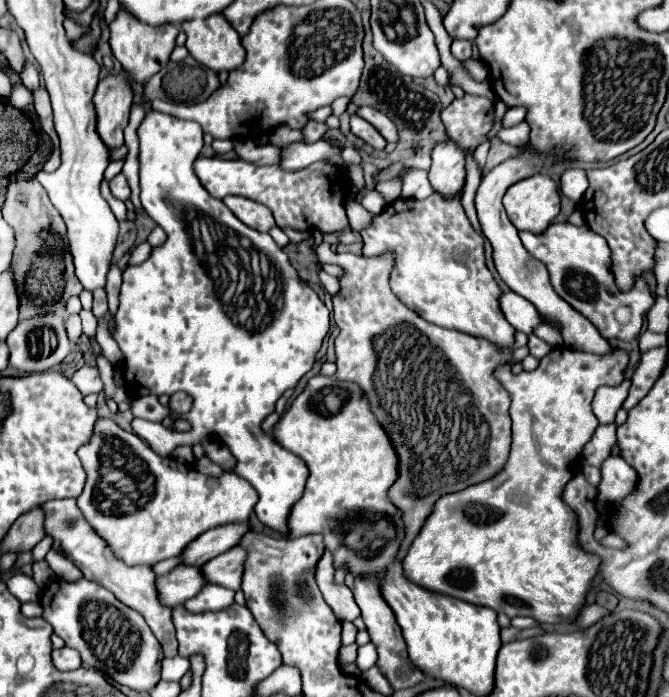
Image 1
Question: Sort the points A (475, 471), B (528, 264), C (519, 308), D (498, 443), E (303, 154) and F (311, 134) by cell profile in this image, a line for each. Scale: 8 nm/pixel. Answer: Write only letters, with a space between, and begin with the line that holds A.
A D
B
C
E
F

